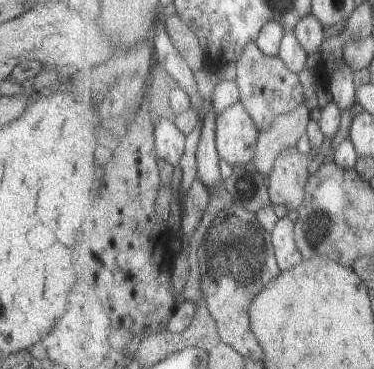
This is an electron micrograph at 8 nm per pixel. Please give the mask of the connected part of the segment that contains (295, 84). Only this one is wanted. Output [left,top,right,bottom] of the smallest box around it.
[238,43,305,129]

